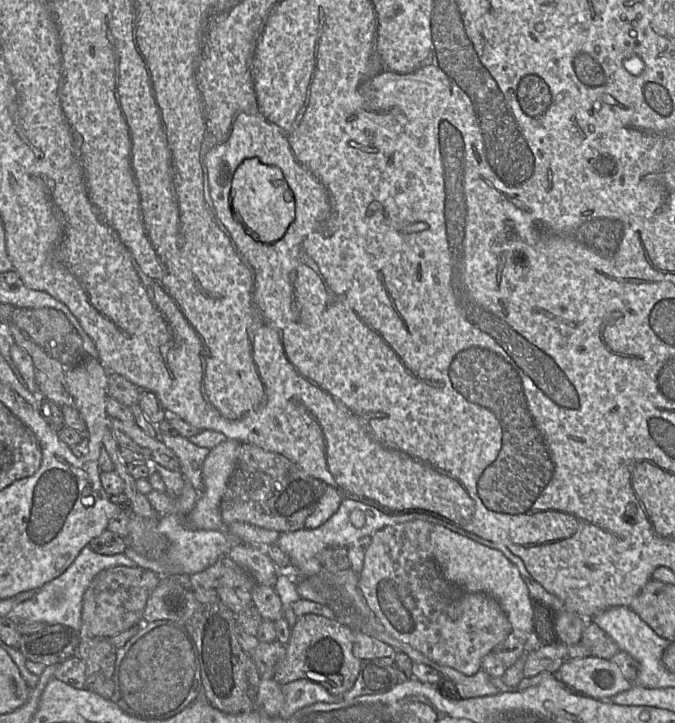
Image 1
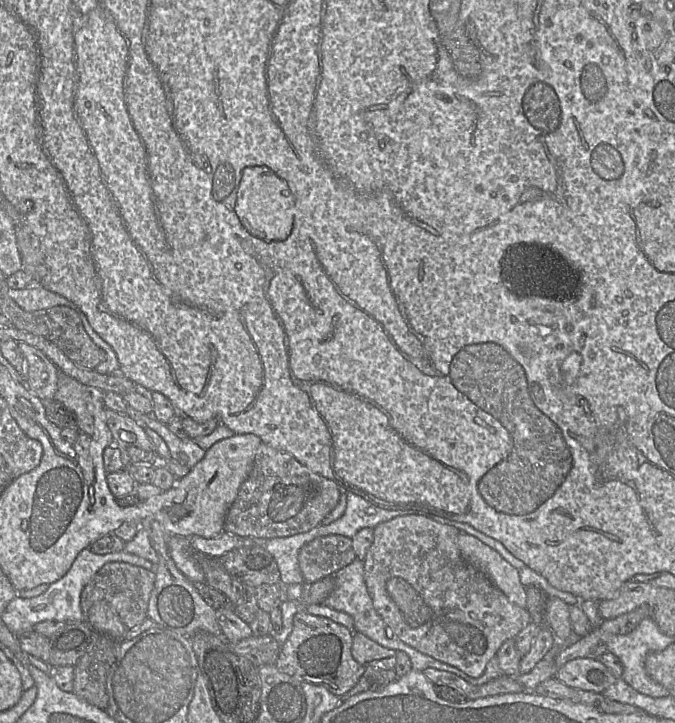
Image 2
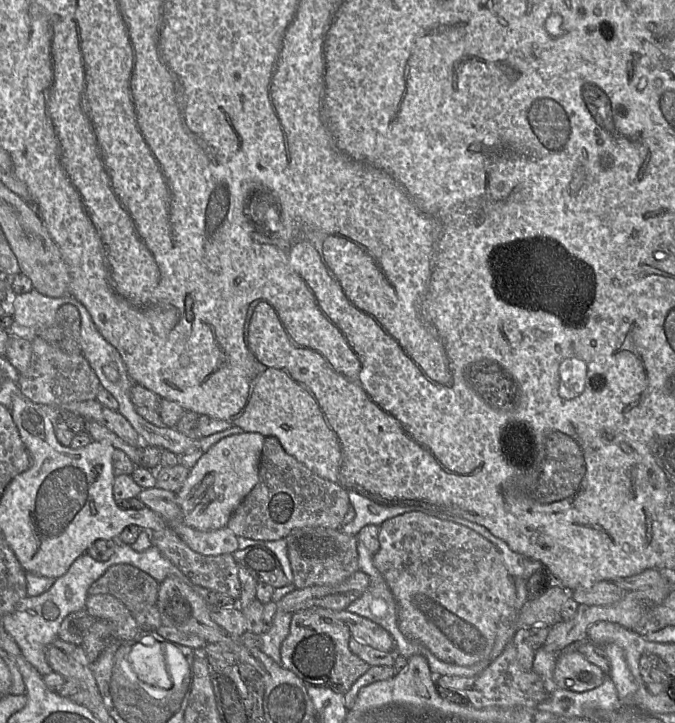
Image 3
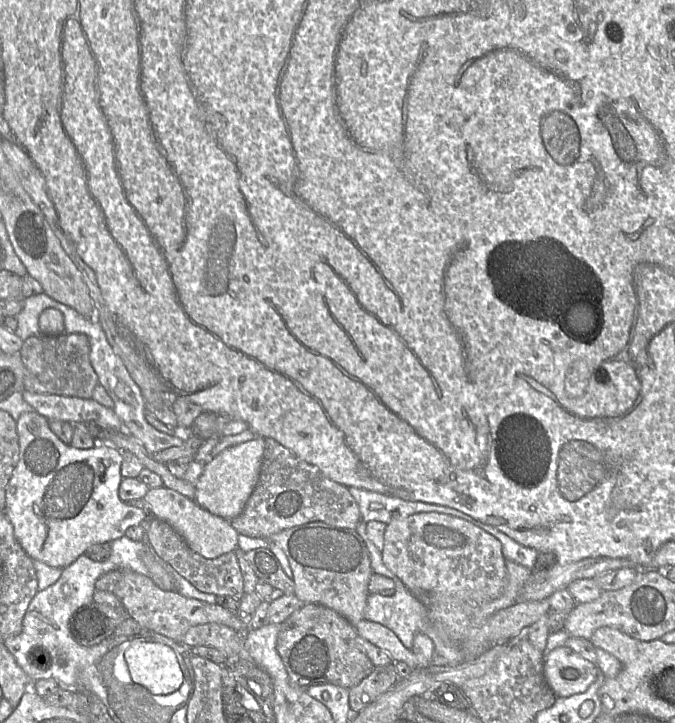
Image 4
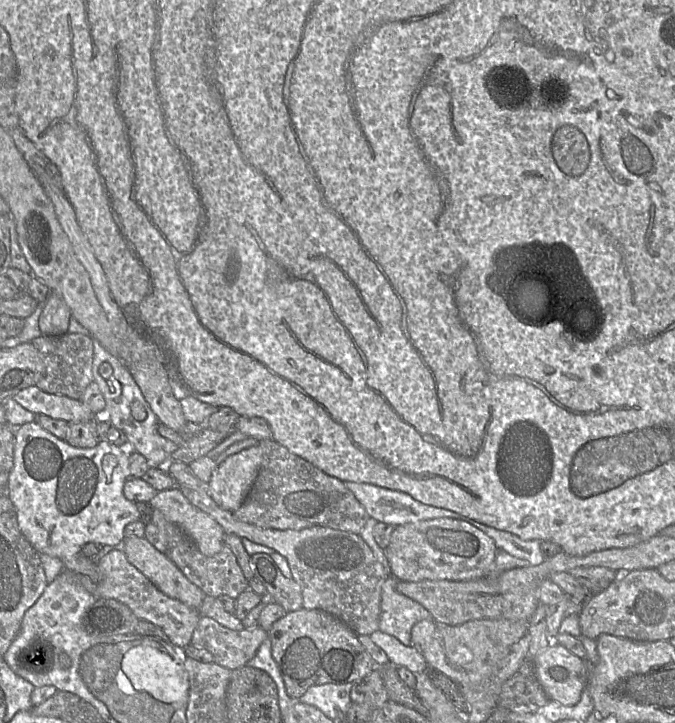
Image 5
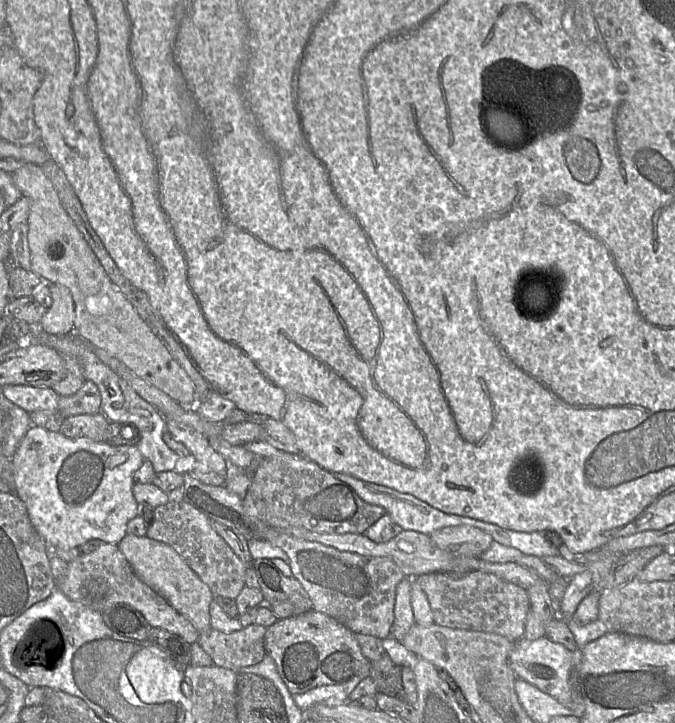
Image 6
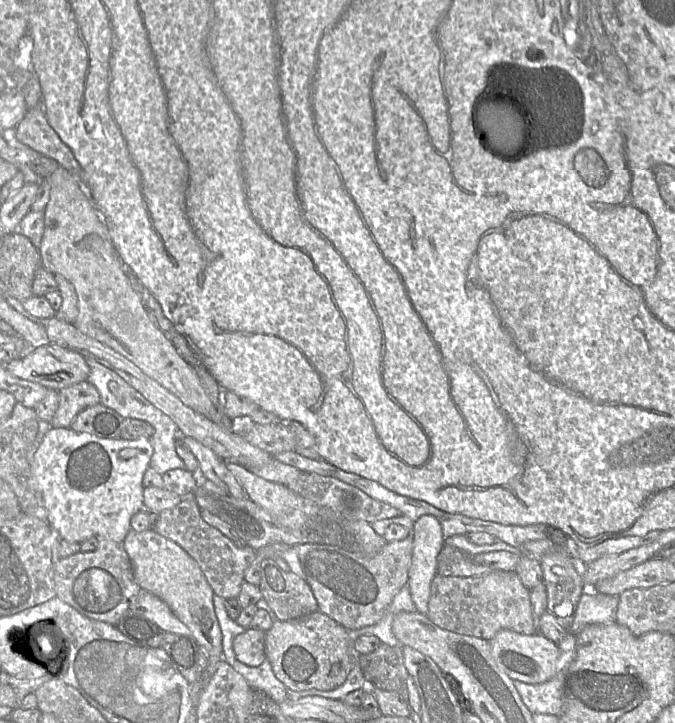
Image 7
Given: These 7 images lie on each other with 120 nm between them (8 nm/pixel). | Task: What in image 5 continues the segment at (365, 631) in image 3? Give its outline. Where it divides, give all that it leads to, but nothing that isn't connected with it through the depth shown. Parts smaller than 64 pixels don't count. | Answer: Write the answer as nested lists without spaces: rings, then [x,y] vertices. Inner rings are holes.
[[[380,630],[370,635],[371,640],[384,650],[390,664],[395,667],[404,666],[415,675],[429,670],[422,652],[415,646],[405,646],[396,637]]]

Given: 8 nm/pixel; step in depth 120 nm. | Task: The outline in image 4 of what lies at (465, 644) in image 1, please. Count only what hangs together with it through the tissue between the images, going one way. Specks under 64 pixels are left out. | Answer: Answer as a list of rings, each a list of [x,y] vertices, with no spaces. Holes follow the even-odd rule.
[[[420,512],[392,521],[385,529],[381,552],[385,566],[426,606],[429,615],[447,628],[447,634],[454,642],[462,642],[469,636],[473,612],[498,598],[508,583],[500,541],[474,524],[445,513]]]

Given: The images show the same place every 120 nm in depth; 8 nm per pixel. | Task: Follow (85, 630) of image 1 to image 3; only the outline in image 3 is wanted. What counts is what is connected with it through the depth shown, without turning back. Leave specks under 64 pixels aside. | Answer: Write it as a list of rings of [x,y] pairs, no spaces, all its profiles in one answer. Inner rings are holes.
[[[116,564],[96,580],[88,596],[108,594],[122,602],[131,614],[157,604],[159,585],[153,577],[127,564]]]

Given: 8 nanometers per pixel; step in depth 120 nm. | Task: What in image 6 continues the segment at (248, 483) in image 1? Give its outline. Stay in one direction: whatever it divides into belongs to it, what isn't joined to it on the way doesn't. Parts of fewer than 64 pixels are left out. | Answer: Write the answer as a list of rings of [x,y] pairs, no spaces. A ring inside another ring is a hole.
[[[300,453],[265,457],[242,500],[247,514],[269,527],[300,527],[319,533],[364,534],[386,514],[383,507],[365,502],[349,485]]]

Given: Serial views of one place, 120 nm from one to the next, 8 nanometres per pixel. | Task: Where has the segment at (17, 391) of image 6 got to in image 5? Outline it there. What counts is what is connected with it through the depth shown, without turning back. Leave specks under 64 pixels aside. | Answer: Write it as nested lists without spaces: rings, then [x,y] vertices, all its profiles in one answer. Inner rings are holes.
[[[36,385],[19,391],[13,399],[35,415],[46,415],[68,423],[88,422],[95,414],[83,402],[64,395],[49,394]]]

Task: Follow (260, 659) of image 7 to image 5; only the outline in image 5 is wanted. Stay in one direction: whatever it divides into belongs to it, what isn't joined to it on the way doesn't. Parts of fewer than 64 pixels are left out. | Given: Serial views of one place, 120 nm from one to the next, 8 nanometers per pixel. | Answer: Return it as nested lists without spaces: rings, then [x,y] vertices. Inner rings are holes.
[[[201,616],[191,645],[209,651],[216,664],[233,671],[246,666],[267,637],[267,631],[260,626],[236,631],[212,618]]]

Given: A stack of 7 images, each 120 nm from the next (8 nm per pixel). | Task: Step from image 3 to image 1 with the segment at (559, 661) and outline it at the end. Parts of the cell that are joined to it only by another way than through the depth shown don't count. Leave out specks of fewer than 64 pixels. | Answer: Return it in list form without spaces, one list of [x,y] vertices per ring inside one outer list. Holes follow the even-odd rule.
[[[595,656],[565,662],[556,676],[571,690],[597,700],[608,700],[633,685],[616,664]]]

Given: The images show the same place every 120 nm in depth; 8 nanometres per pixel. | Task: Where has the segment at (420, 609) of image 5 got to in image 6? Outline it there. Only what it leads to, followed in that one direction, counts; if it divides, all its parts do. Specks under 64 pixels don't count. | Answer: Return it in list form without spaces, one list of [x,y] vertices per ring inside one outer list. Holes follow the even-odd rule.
[[[405,577],[396,589],[394,621],[389,637],[395,638],[401,643],[415,623],[411,605],[411,579],[412,578]]]

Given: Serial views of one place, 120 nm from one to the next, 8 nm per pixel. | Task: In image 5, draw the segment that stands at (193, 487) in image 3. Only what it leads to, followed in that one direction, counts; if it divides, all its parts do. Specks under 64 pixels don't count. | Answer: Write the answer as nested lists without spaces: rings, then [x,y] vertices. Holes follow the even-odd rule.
[[[260,445],[229,456],[213,471],[206,490],[224,510],[234,512],[249,494],[262,464]]]

